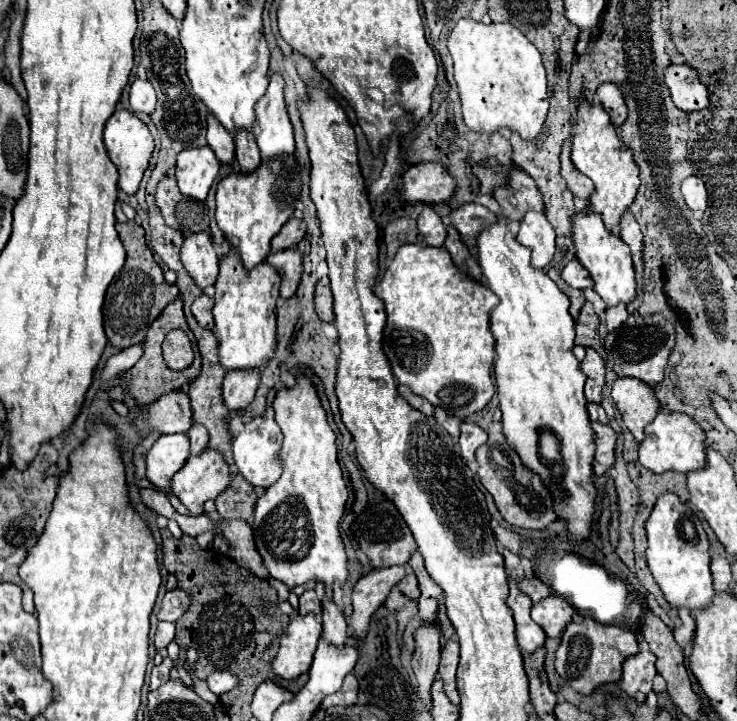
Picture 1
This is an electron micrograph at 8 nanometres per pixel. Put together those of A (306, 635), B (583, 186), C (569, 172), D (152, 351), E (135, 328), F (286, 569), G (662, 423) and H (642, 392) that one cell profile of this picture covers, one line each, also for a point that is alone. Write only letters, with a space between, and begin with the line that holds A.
A
B C
D
E
F
G
H

